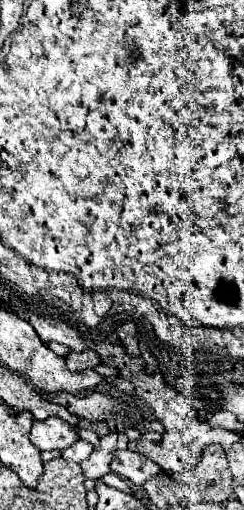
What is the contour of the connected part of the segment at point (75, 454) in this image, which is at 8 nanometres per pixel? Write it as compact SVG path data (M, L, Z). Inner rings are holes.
M77 440L73 446L69 446L67 450L63 450L63 458L71 460L71 462L81 462L81 460L89 458L91 452L93 452L93 444L91 442Z

